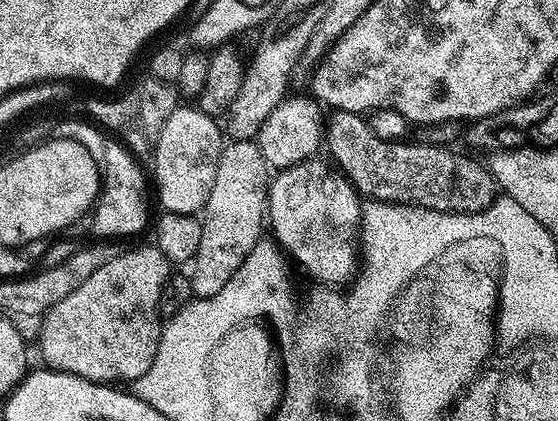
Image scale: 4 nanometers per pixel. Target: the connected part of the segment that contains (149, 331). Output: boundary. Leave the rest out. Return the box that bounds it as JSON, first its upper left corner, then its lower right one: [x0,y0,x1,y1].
[37,247,173,383]

